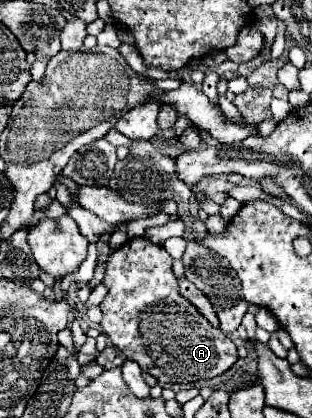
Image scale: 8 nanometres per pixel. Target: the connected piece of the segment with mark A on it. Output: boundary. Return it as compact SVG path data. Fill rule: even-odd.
M144 238L126 242L122 248L110 254L104 286L108 286L108 296L100 304L104 314L100 322L102 332L110 338L110 342L124 358L138 362L138 366L144 372L152 374L158 382L190 384L198 380L210 380L224 374L238 360L236 344L228 336L220 334L220 328L210 326L210 322L202 318L202 314L188 300L180 298L176 290L176 276L172 272L172 258L162 246L156 246Z

